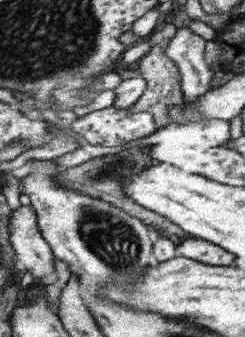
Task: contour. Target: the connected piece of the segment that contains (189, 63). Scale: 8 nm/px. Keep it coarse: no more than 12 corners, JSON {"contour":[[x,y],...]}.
{"contour":[[188,26],[167,54],[183,70],[183,94],[197,102],[215,76],[205,62],[207,41]]}

